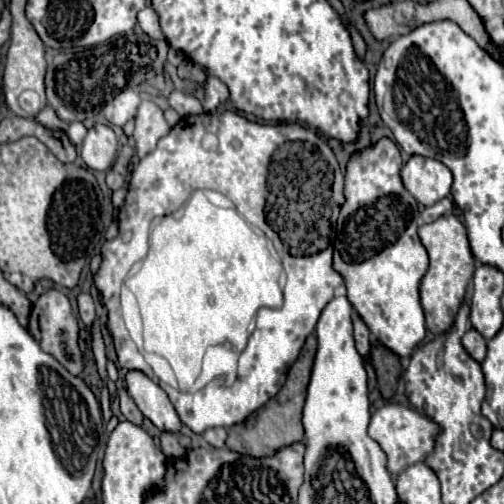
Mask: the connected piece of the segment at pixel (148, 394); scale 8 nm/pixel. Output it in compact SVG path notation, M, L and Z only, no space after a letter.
M128 371L126 387L128 387L128 393L132 395L132 399L136 401L138 409L142 411L142 415L146 419L150 419L158 427L160 433L162 431L168 431L168 433L180 431L182 421L180 421L174 405L170 403L168 395L156 383L152 383L144 373Z

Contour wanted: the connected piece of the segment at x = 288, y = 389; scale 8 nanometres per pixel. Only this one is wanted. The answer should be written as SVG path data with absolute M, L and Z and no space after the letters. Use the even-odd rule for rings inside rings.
M312 333L306 339L306 345L304 345L298 361L290 367L288 379L284 383L284 387L278 391L278 395L272 397L250 421L246 421L242 425L234 425L230 429L228 441L226 441L226 447L230 451L244 453L244 455L250 455L250 457L272 457L278 449L282 449L286 445L292 445L292 443L300 443L304 439L302 405L304 405L304 399L306 399L306 387L308 387L308 381L310 381L314 355L316 355L316 335Z

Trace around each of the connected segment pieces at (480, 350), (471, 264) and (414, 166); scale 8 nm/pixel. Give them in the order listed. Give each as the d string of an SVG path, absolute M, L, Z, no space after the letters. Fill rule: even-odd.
M470 329L464 337L462 337L462 345L464 349L468 351L468 355L472 359L476 359L478 363L484 361L486 357L486 339L476 331L476 329Z
M444 213L434 223L422 225L418 229L418 235L430 255L430 267L420 281L420 301L426 315L426 327L434 335L440 335L452 325L458 313L458 307L466 295L466 287L476 267L476 259L470 253L464 225L452 213Z
M412 155L402 167L402 183L416 201L422 205L434 205L450 195L452 173L436 159Z

